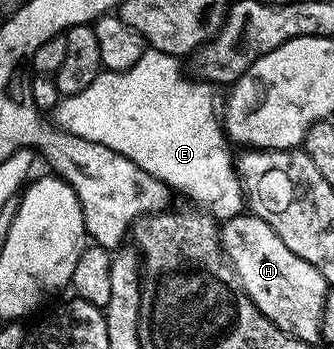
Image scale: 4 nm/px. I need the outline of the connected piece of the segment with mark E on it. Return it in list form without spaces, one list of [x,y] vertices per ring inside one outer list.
[[[147,48],[146,52],[119,73],[103,71],[80,95],[62,97],[52,114],[57,128],[91,143],[103,144],[143,168],[148,175],[169,185],[171,181],[206,181],[210,173],[226,173],[226,161],[218,149],[210,149],[210,117],[206,117],[206,84],[202,79],[189,81],[177,56]]]

